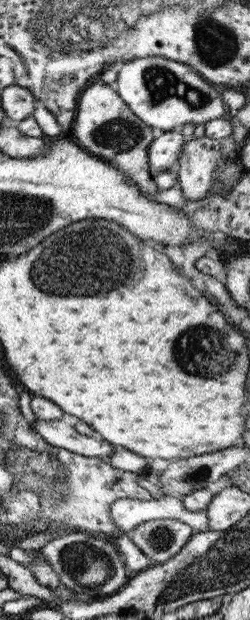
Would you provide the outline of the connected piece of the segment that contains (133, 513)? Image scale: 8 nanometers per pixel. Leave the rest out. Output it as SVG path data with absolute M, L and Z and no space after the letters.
M168 495L157 499L114 500L110 505L109 515L119 533L128 534L135 526L148 520L164 519L180 520L188 524L194 533L208 530L208 516L205 511L186 511L180 498Z

